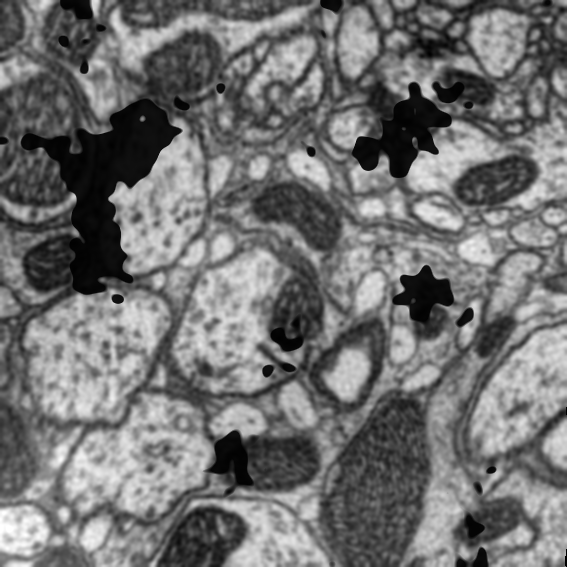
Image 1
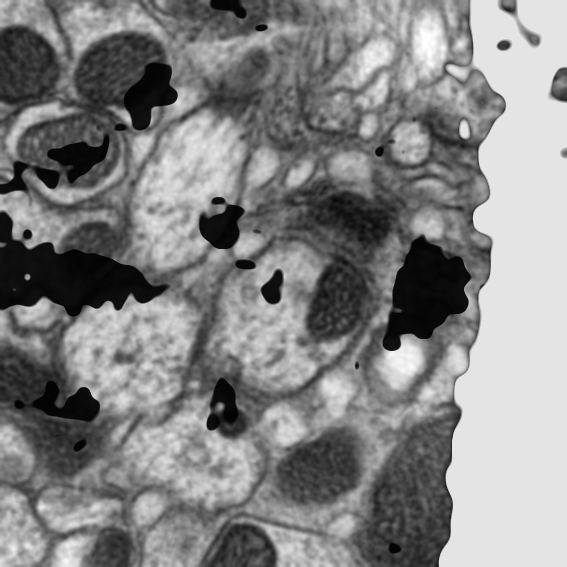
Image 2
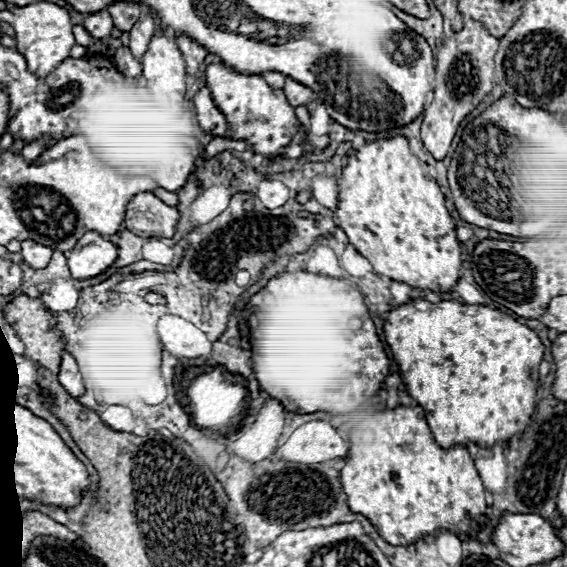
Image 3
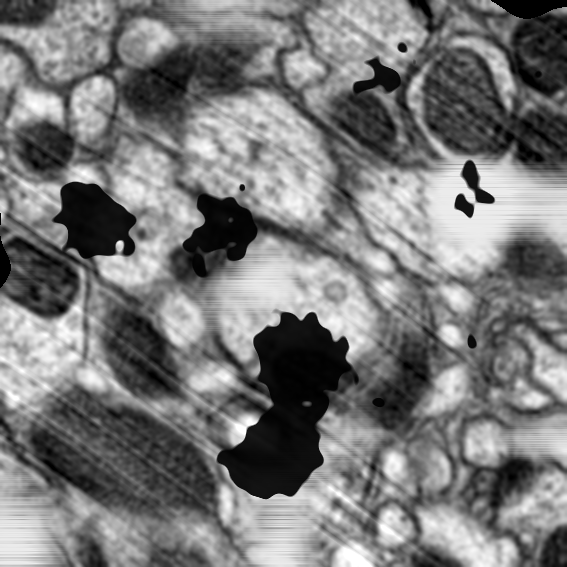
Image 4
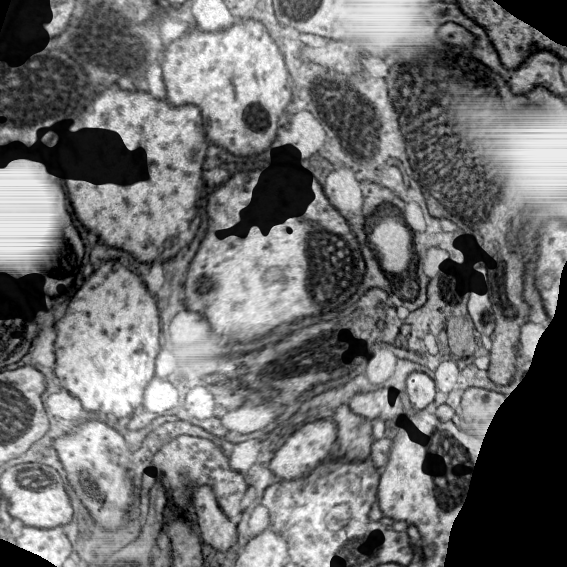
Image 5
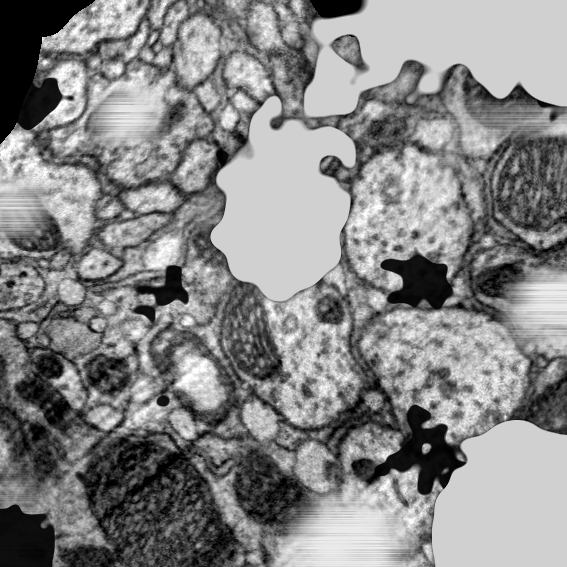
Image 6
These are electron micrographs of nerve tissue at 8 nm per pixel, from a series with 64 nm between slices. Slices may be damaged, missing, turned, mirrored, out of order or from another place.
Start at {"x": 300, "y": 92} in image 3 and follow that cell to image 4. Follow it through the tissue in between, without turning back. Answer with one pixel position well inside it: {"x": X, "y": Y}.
{"x": 551, "y": 321}

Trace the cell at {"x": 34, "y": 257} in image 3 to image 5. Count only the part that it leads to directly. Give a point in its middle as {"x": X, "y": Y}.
{"x": 445, "y": 411}

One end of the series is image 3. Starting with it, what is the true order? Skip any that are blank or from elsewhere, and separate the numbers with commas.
3, 1, 4, 2, 5, 6

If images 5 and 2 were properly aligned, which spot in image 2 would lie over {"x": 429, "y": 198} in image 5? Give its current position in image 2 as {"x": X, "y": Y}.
{"x": 440, "y": 417}

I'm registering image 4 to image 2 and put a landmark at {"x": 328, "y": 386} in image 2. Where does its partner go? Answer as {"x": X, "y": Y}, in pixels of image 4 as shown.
{"x": 229, "y": 374}

